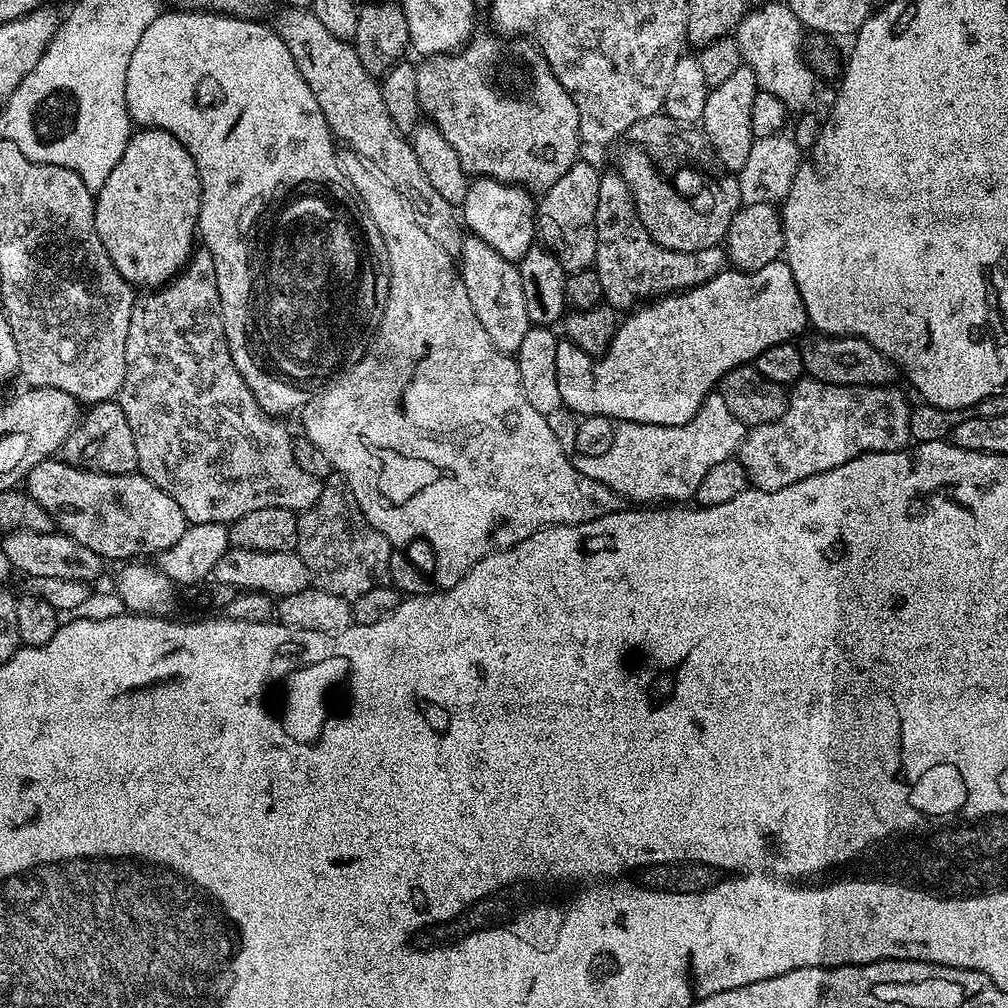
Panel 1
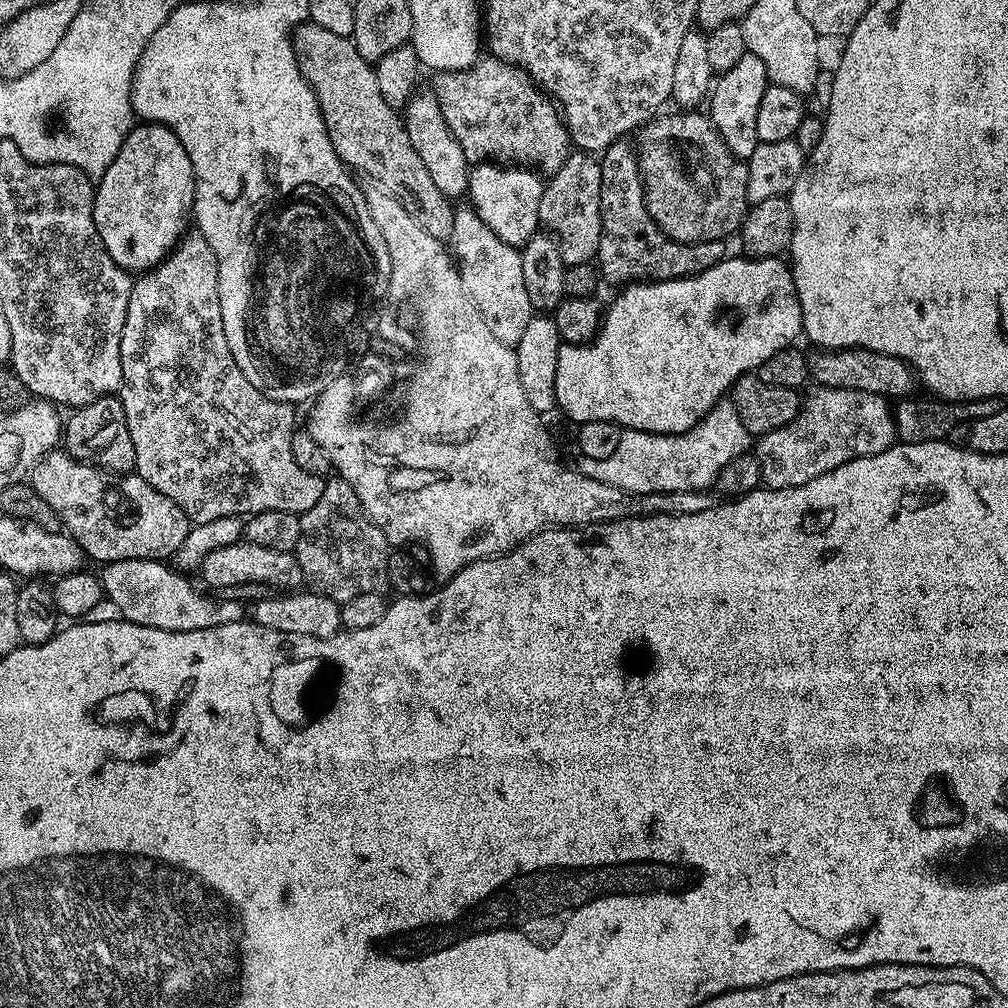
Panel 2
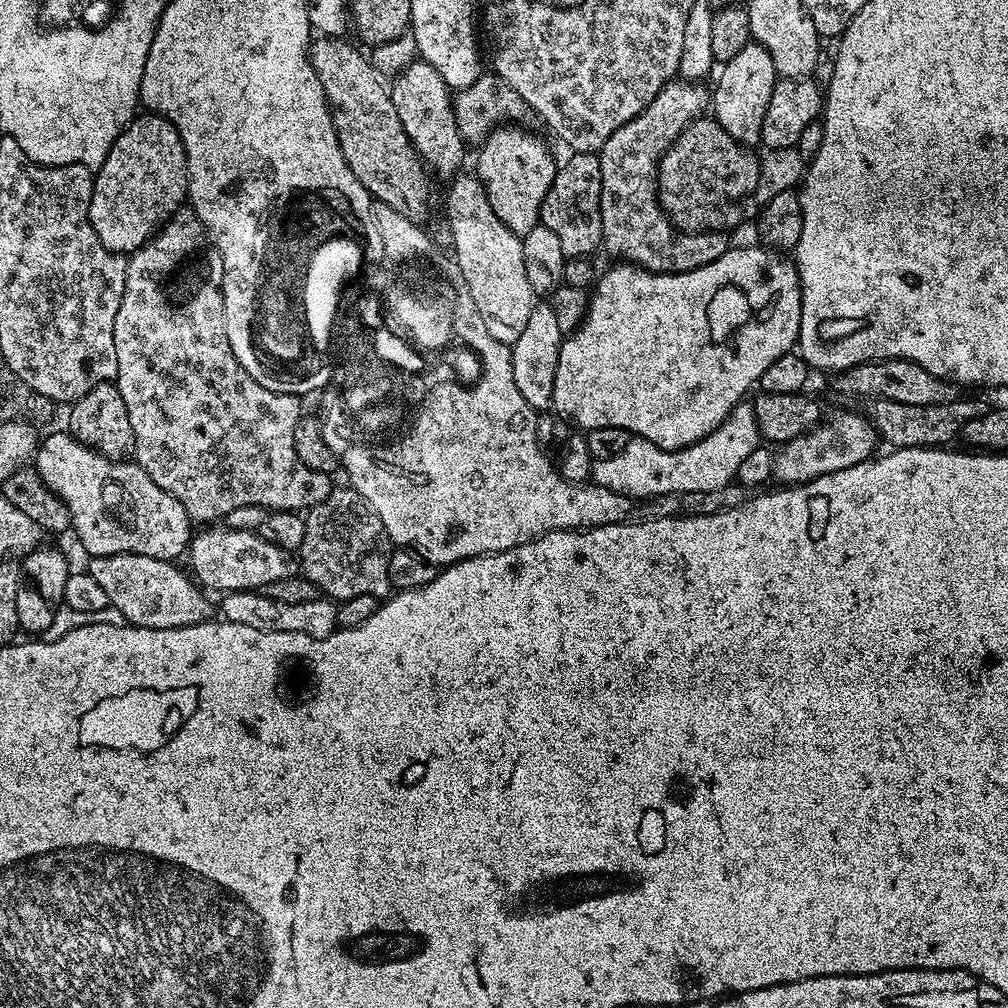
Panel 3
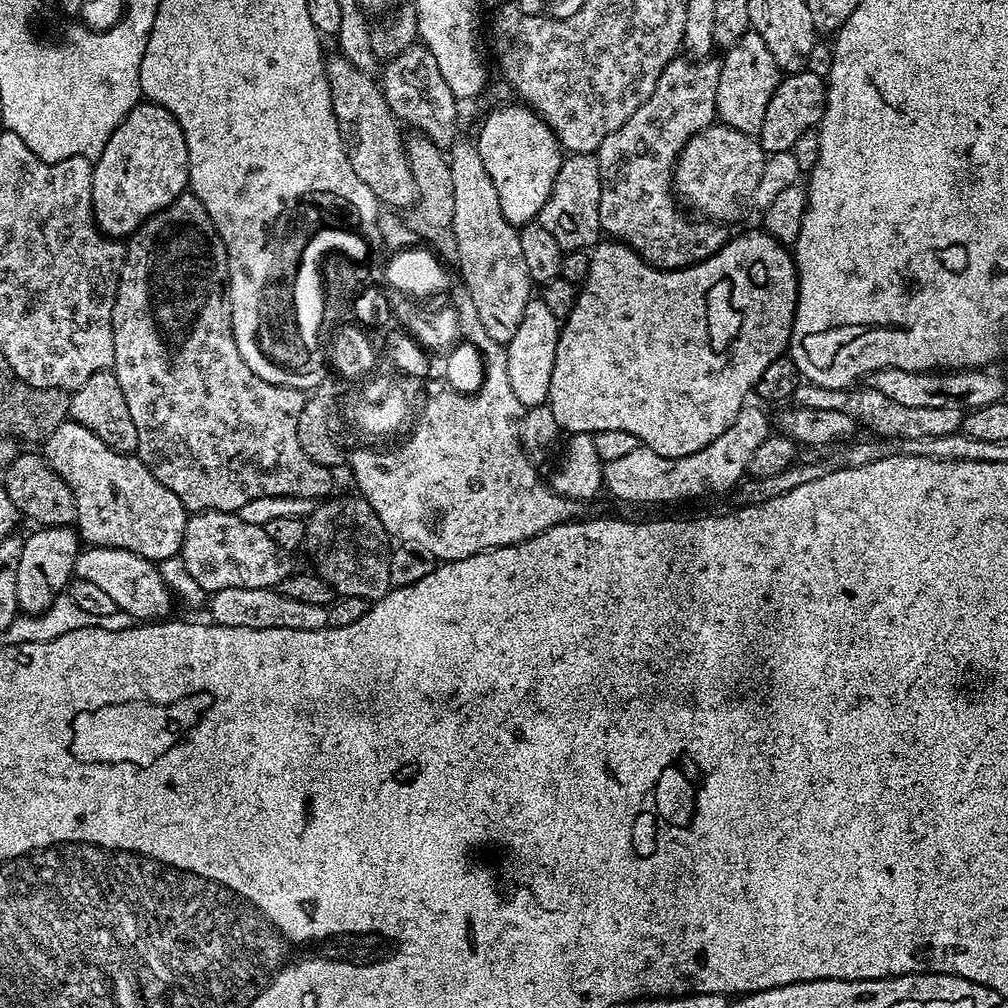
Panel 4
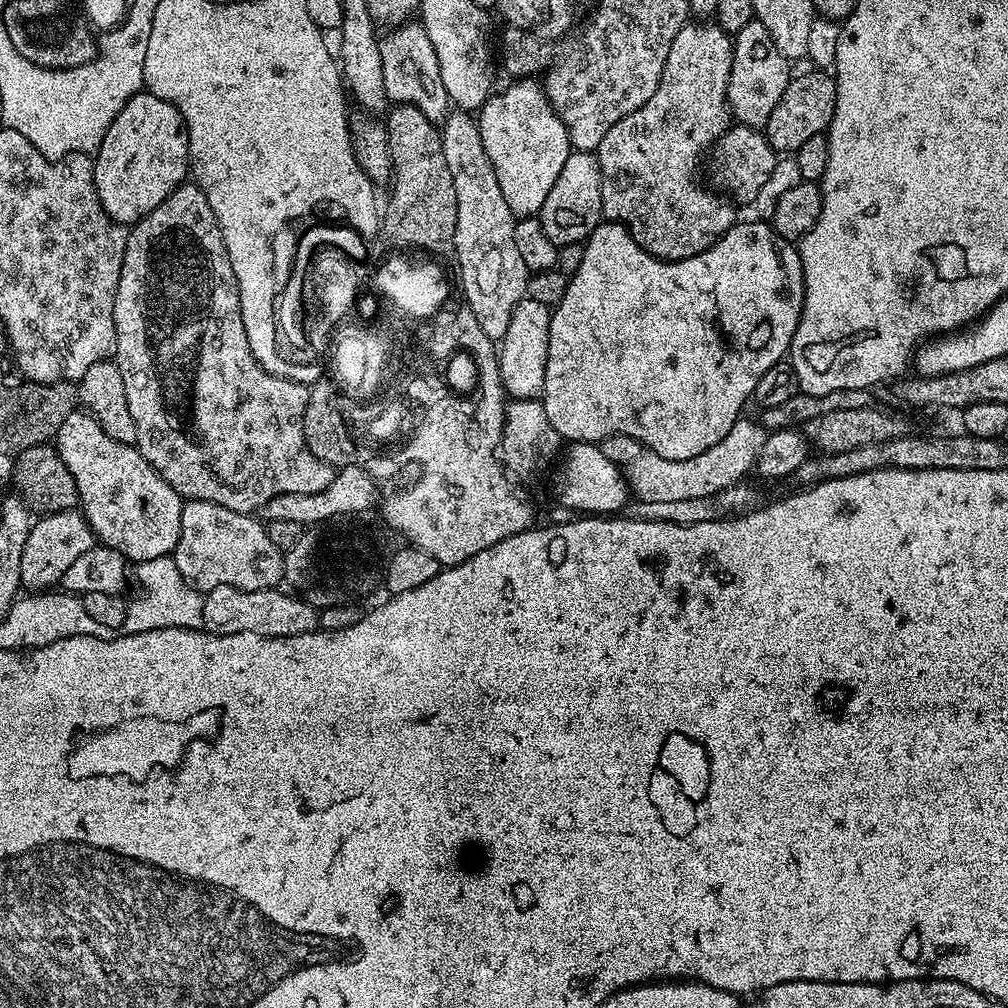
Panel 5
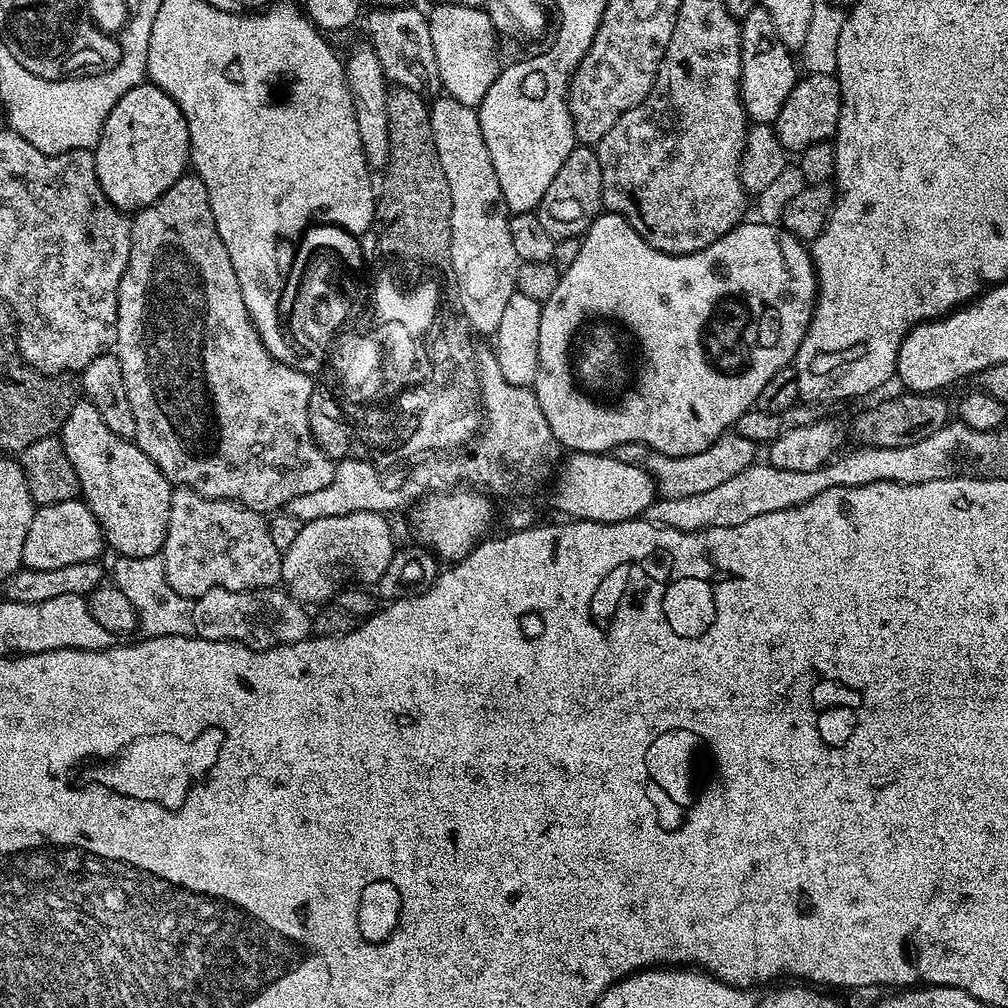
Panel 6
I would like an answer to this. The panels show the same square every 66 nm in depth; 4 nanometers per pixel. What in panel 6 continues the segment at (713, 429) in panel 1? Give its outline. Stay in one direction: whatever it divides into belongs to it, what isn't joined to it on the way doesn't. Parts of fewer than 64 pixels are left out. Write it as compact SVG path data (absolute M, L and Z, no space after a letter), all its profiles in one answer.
M728 432L720 436L710 447L698 454L688 456L661 456L659 454L649 455L646 461L646 467L649 475L654 478L657 493L663 498L686 498L690 494L700 494L703 491L714 490L716 486L722 486L729 478L734 478L740 474L757 459L757 445L752 440L742 438L735 432Z

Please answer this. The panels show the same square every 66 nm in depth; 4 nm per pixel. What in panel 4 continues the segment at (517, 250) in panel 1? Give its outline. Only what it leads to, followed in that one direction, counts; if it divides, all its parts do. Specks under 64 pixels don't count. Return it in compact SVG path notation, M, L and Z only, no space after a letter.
M515 103L494 109L485 118L480 137L475 137L474 143L482 158L482 166L486 166L486 174L490 174L490 182L494 182L498 206L502 206L506 222L523 226L533 223L542 206L546 206L554 178L558 178L562 149L539 112L523 103Z

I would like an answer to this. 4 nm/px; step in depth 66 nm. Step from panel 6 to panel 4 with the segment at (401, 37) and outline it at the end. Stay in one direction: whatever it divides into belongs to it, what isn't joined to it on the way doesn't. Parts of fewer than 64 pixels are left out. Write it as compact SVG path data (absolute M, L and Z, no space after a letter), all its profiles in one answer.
M415 42L393 60L387 61L383 68L384 97L397 120L407 127L409 124L409 129L428 136L436 145L451 145L458 136L456 133L458 101L450 86L446 86L446 78L442 78L442 70L438 70L438 61L434 54L430 54L430 50L423 44Z

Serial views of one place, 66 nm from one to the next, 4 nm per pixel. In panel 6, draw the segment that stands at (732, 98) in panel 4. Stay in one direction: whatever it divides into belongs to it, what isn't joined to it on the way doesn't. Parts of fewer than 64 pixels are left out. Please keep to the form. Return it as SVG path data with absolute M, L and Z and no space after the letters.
M757 6L742 18L740 25L740 101L744 113L752 124L772 124L778 118L778 110L790 98L790 90L794 90L798 79L797 61L792 61L793 53L778 38L778 30L774 30L774 22L770 22L770 14Z

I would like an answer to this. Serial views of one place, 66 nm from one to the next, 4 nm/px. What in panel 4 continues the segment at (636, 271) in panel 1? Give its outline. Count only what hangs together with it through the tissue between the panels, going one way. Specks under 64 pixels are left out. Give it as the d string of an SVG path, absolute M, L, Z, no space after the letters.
M719 59L671 60L662 70L654 86L654 94L650 94L650 98L646 98L646 102L642 102L642 106L638 106L638 110L634 110L634 114L630 114L630 118L626 118L626 122L622 122L618 130L614 130L614 134L606 134L606 138L602 138L602 146L594 153L600 167L598 218L601 233L613 241L634 249L650 266L665 268L667 272L702 263L706 258L718 254L718 250L722 250L722 246L730 239L729 229L723 223L707 218L687 220L680 213L681 205L674 195L674 169L681 150L684 149L689 138L704 128L709 128L717 119L716 99L719 77Z

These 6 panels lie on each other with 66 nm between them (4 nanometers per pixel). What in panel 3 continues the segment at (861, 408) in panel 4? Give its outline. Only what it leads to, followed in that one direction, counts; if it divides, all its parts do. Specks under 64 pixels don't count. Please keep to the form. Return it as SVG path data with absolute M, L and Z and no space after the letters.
M875 398L867 401L866 415L876 427L877 435L893 449L898 448L938 448L951 445L952 439L964 431L966 422L986 414L990 404L984 400L961 398L938 406L906 406L906 402L890 402Z

